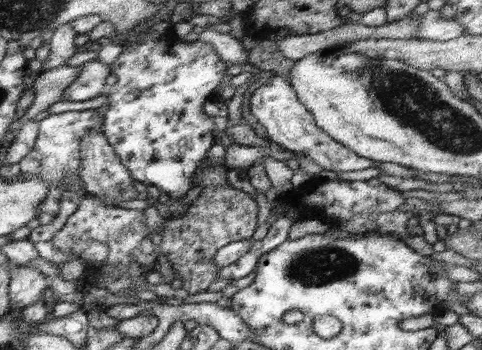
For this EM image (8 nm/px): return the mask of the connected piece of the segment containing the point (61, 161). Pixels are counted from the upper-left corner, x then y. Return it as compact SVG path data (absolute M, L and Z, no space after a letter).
M98 109L50 114L40 120L34 147L18 163L22 178L38 178L50 184L47 198L39 205L39 213L59 212L63 193L69 187L63 180L64 174L80 177L80 144L93 131L103 131L103 117Z

